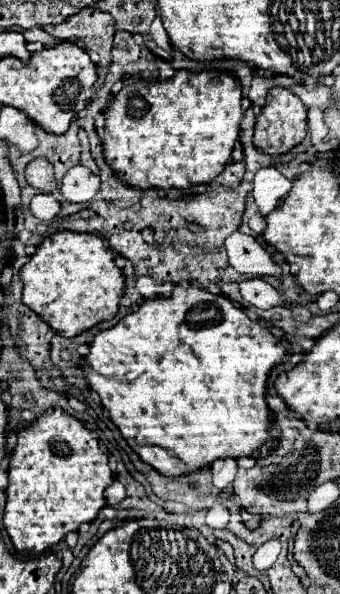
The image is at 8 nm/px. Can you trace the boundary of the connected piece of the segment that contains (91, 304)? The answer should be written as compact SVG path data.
M57 231L45 237L19 275L23 281L23 303L51 329L67 337L111 319L123 295L123 273L115 265L115 255L105 239L95 233Z

